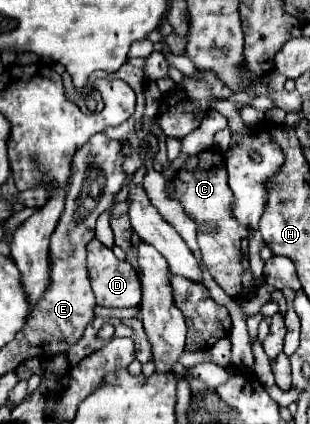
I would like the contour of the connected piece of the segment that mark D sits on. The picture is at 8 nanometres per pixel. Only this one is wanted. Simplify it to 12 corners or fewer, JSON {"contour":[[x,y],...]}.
{"contour":[[98,239],[88,277],[102,307],[138,307],[140,279]]}

